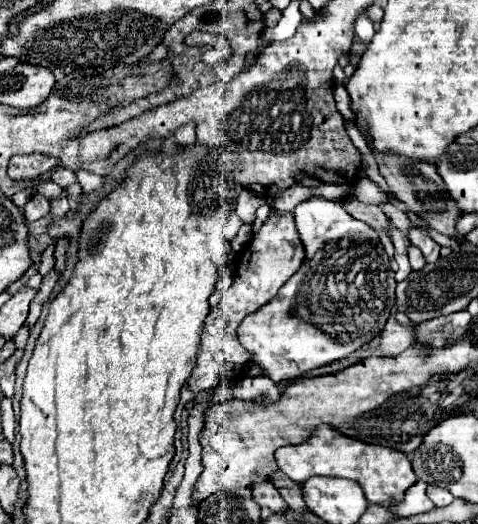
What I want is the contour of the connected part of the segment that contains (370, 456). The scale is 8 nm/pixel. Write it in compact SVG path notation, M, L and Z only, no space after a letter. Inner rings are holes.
M319 425L319 429L315 429L315 433L307 437L307 441L295 447L291 445L279 447L275 451L275 461L279 469L297 483L313 475L351 479L363 489L369 505L385 505L389 501L401 503L405 491L417 481L411 469L411 461L407 459L405 453L399 453L395 449L383 449L381 445L367 445L363 441L349 439L329 425Z

